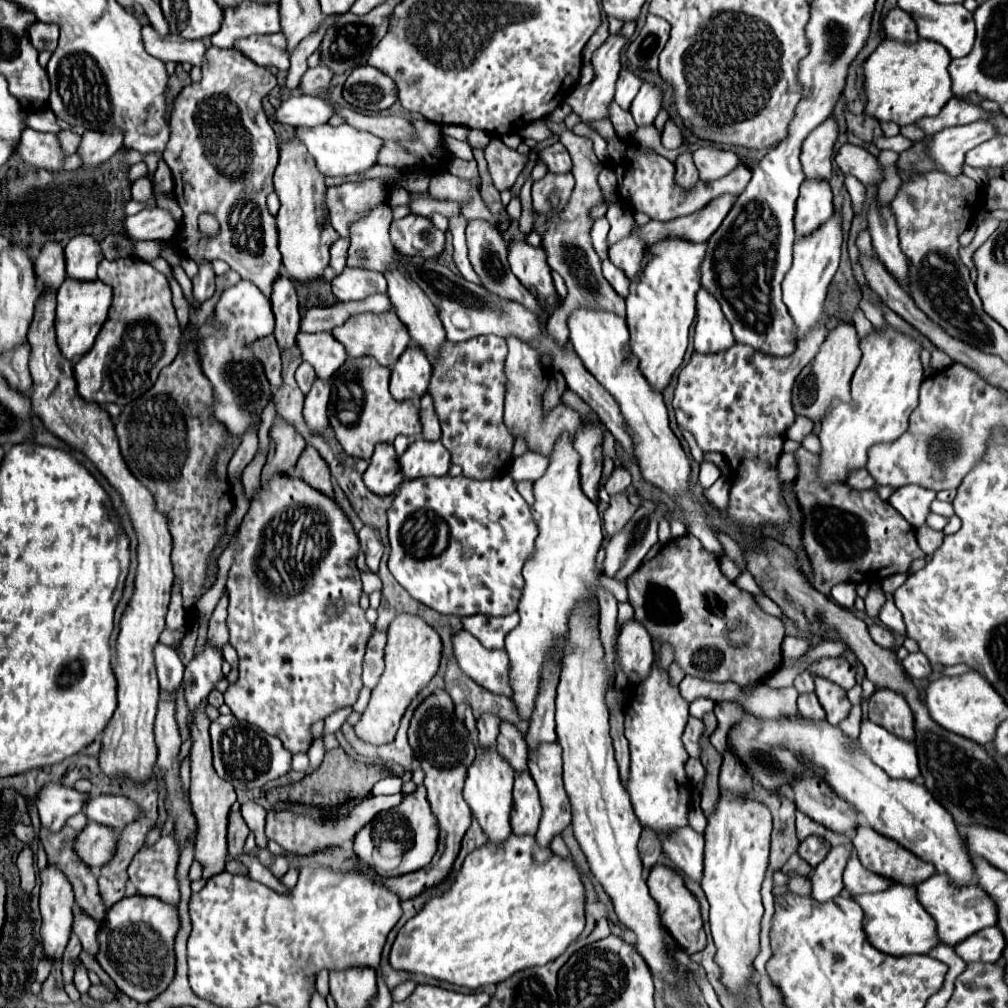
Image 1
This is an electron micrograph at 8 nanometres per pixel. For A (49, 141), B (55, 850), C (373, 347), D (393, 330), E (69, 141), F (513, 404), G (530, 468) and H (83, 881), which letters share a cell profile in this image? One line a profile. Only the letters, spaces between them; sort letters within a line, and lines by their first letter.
A
B H
C D
E
F
G

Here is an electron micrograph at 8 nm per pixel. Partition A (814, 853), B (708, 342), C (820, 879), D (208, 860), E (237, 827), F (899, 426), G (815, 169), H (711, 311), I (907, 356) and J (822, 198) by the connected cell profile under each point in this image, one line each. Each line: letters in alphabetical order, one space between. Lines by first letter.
A
B H
C
D
E
F I
G
J

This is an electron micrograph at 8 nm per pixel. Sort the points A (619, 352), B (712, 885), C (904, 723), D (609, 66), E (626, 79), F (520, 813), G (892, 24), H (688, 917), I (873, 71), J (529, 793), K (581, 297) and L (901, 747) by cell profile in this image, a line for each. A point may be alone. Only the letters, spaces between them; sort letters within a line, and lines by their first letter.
A
B
C
D
E
F J
G
H
I
K
L

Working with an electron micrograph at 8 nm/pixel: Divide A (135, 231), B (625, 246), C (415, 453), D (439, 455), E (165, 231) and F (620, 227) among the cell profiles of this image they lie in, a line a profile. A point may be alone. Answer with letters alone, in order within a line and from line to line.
A E
B
C D
F

